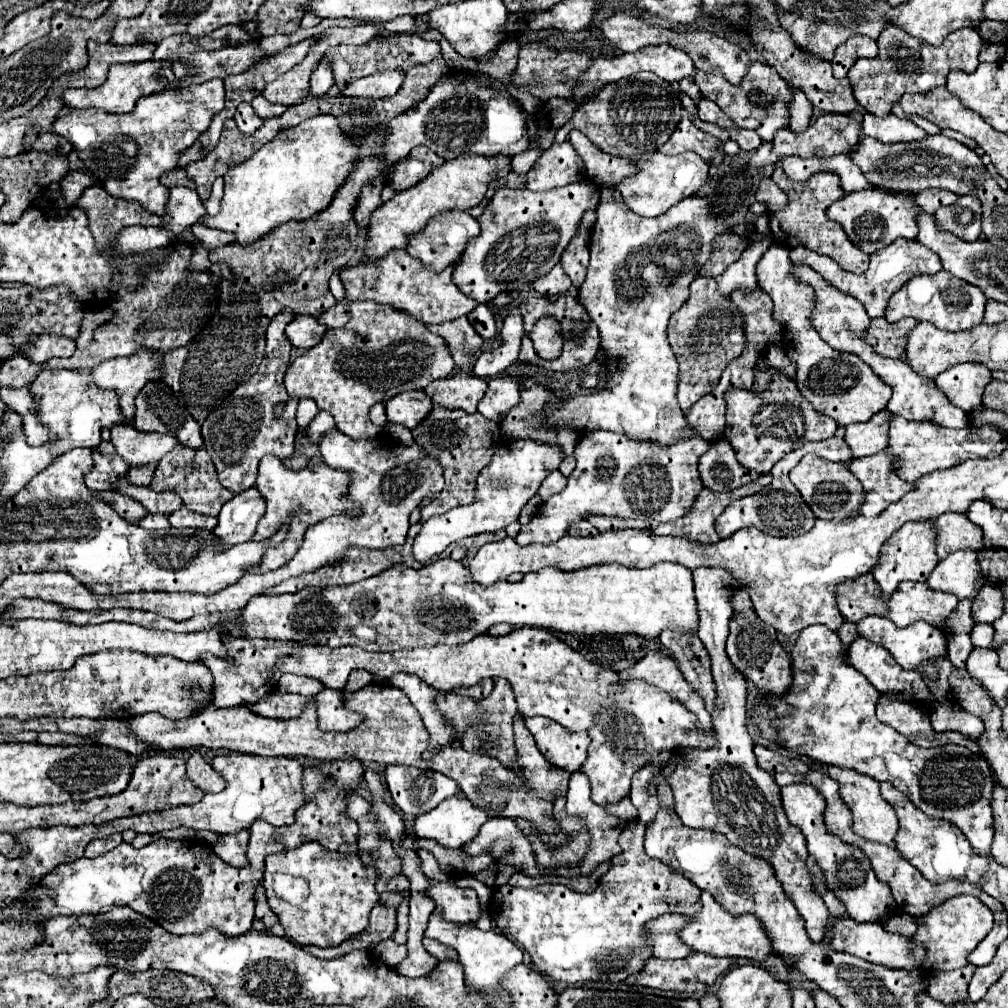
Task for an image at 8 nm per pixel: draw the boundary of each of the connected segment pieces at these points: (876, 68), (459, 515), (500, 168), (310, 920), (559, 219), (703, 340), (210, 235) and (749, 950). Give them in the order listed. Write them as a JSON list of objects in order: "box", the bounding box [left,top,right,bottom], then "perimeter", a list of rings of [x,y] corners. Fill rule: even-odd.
[{"box":[848,24,982,116],"perimeter":[[[886,24],[878,42],[876,58],[860,58],[848,72],[848,80],[852,84],[854,96],[858,104],[862,104],[868,112],[886,116],[892,110],[892,104],[900,100],[904,92],[930,92],[936,86],[946,86],[946,76],[952,70],[974,72],[978,66],[978,50],[982,46],[982,38],[974,28],[962,28],[952,32],[940,46],[928,46],[922,40],[906,34],[896,24]]]},{"box":[414,440,564,564],"perimeter":[[[512,440],[502,444],[492,456],[492,464],[482,468],[478,474],[474,502],[452,508],[440,516],[432,516],[422,524],[418,536],[414,538],[414,558],[424,564],[430,562],[432,556],[440,554],[448,544],[458,542],[466,536],[504,530],[510,522],[518,520],[522,506],[538,492],[544,478],[550,472],[558,470],[562,458],[564,452],[560,452],[556,446],[534,440]]]},{"box":[364,154,510,260],"perimeter":[[[464,154],[454,160],[446,160],[442,166],[434,168],[420,184],[398,192],[392,200],[384,202],[382,208],[378,206],[372,212],[368,234],[366,234],[366,248],[364,248],[364,260],[378,260],[384,258],[394,248],[406,248],[408,238],[412,234],[418,234],[424,230],[428,220],[432,220],[436,214],[444,210],[470,210],[472,206],[480,204],[484,198],[490,180],[506,176],[510,170],[510,158],[508,156],[476,156],[476,154]]]},{"box":[264,844,378,946],"perimeter":[[[300,844],[292,850],[282,850],[278,854],[266,856],[264,868],[264,888],[270,908],[276,912],[280,924],[284,926],[286,936],[298,944],[316,944],[316,946],[338,946],[350,936],[362,932],[368,926],[368,914],[378,904],[378,892],[374,890],[376,872],[360,864],[358,854],[340,854],[320,848],[320,844]]]},{"box":[452,182,600,302],"perimeter":[[[574,182],[562,188],[552,188],[548,192],[532,192],[528,188],[522,190],[510,190],[500,188],[492,196],[488,208],[478,218],[480,222],[480,236],[468,244],[464,256],[454,266],[452,280],[454,284],[476,302],[488,302],[496,298],[498,294],[520,294],[522,288],[530,286],[536,278],[548,274],[558,262],[568,246],[570,238],[574,236],[578,222],[586,210],[596,210],[596,204],[600,200],[600,186],[594,182]]]},{"box":[668,278,744,412],"perimeter":[[[696,278],[690,284],[690,298],[670,316],[668,342],[678,358],[678,404],[688,412],[704,394],[712,392],[724,368],[742,354],[744,334],[740,328],[740,312],[732,308],[730,298],[722,298],[712,278]]]},{"box":[192,224,232,250],"perimeter":[[[194,224],[192,230],[194,230],[198,242],[200,242],[204,248],[208,248],[208,250],[212,250],[212,248],[216,248],[216,246],[226,246],[226,242],[232,240],[232,236],[228,236],[228,232],[204,228],[204,224]]]},{"box":[678,890,772,960],"perimeter":[[[702,890],[700,894],[700,912],[696,912],[690,922],[678,930],[678,936],[684,944],[688,944],[692,950],[706,952],[712,956],[738,956],[738,958],[752,958],[752,960],[764,960],[772,952],[772,944],[768,936],[764,936],[764,930],[760,928],[760,922],[756,916],[728,916],[716,900],[710,896],[710,892]]]}]

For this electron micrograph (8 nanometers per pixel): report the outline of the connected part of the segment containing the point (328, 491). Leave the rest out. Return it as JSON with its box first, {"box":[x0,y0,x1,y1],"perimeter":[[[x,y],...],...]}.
{"box":[254,456,348,574],"perimeter":[[[264,456],[264,460],[260,460],[256,486],[260,488],[260,494],[266,498],[268,508],[264,518],[258,524],[258,532],[254,534],[254,538],[260,540],[260,538],[272,536],[272,532],[276,532],[276,528],[288,518],[288,512],[296,512],[296,516],[288,522],[290,530],[284,544],[280,544],[280,548],[268,550],[268,556],[264,556],[264,564],[256,568],[256,574],[276,570],[284,562],[288,562],[300,548],[302,536],[310,524],[316,524],[320,518],[328,518],[338,512],[348,512],[348,500],[344,500],[346,484],[348,484],[348,474],[328,468],[324,462],[318,462],[318,464],[310,462],[308,468],[292,472],[290,468],[284,468],[284,464],[276,456]]]}

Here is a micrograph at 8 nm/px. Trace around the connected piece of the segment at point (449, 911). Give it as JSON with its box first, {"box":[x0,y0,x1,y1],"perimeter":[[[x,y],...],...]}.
{"box":[426,882,482,922],"perimeter":[[[438,882],[428,886],[426,896],[430,896],[436,902],[436,908],[448,922],[474,922],[482,912],[476,892],[458,888],[452,882]]]}

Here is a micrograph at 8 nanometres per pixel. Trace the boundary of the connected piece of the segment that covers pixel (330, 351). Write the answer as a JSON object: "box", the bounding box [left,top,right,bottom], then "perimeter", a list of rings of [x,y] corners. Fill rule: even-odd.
{"box":[284,300,454,440],"perimeter":[[[360,300],[348,302],[348,312],[350,312],[350,320],[348,320],[342,328],[328,328],[320,344],[316,344],[314,348],[306,350],[304,354],[300,354],[300,356],[288,366],[288,370],[286,370],[286,374],[284,374],[284,384],[286,384],[286,392],[288,392],[290,398],[312,398],[312,400],[318,404],[320,410],[328,410],[328,412],[334,416],[334,420],[336,420],[336,428],[338,428],[340,432],[344,432],[348,438],[352,438],[352,440],[372,440],[372,438],[376,438],[376,426],[374,426],[374,424],[370,422],[370,418],[368,418],[368,410],[370,410],[372,404],[390,400],[392,396],[396,396],[396,394],[400,394],[400,392],[404,392],[404,390],[422,390],[422,388],[426,388],[430,382],[452,374],[452,372],[454,372],[454,360],[452,360],[452,356],[450,356],[450,352],[448,352],[444,340],[440,340],[440,336],[428,332],[428,328],[426,328],[422,322],[418,322],[418,320],[412,318],[412,316],[408,316],[406,312],[388,308],[388,306],[384,306],[384,304],[360,302]]]}

